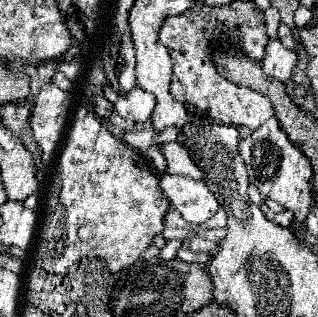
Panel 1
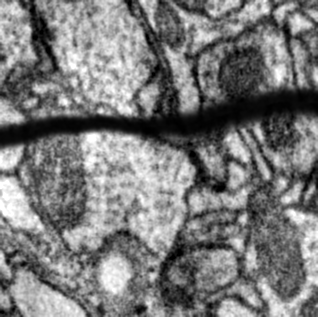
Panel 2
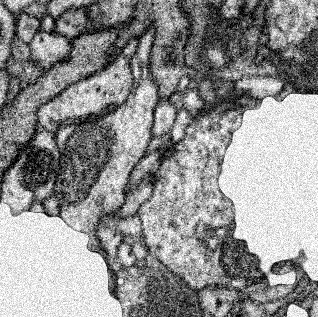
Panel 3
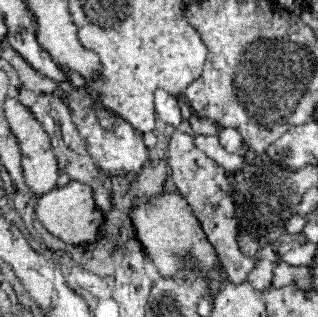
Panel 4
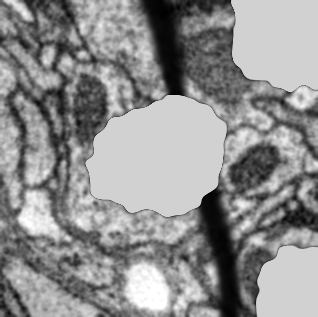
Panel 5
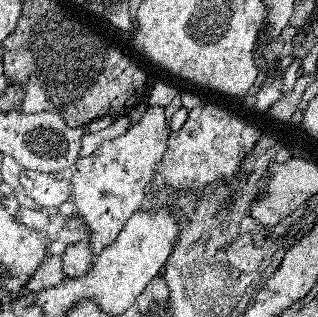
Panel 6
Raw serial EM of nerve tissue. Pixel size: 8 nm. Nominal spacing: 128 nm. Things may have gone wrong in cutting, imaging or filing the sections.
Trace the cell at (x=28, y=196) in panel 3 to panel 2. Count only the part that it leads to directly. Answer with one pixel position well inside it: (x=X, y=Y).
(x=286, y=123)

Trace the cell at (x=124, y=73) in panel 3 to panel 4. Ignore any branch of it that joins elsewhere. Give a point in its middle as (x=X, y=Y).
(x=264, y=71)

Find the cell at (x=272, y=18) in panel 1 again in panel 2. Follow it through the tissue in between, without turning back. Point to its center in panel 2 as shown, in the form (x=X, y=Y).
(x=302, y=57)

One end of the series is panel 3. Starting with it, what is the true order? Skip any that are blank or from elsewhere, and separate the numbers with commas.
3, 1, 2, 5, 6, 4

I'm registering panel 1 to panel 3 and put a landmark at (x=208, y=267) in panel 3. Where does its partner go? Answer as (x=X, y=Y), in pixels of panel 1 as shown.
(x=83, y=262)

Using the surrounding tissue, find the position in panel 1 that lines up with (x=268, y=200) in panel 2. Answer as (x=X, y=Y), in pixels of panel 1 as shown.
(x=255, y=214)

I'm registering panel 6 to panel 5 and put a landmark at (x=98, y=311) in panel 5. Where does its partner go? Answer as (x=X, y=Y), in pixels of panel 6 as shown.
(x=256, y=303)

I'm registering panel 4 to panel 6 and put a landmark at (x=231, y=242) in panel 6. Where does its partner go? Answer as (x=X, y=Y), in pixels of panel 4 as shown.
(x=97, y=260)

